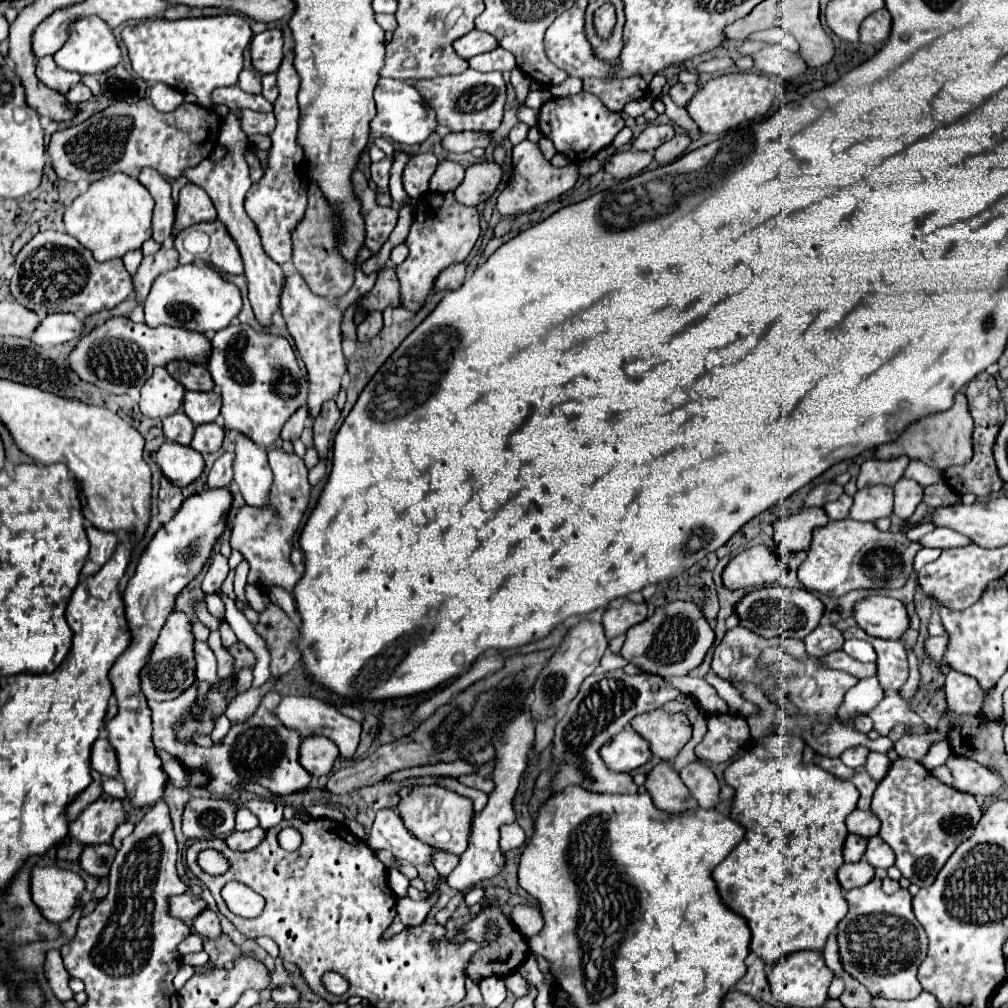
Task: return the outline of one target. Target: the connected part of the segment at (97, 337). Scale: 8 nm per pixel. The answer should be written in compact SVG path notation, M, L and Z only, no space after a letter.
M113 317L79 339L75 349L69 353L69 369L87 383L121 395L127 387L141 387L157 365L165 367L169 361L175 359L205 365L209 359L209 351L211 341L197 331L185 331L181 327L169 325L159 325L151 329L143 323L133 323L129 317Z

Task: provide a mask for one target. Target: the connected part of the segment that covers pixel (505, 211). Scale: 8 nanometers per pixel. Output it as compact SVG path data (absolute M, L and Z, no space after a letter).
M525 139L525 141L521 141L519 145L513 147L513 173L511 173L511 179L509 179L507 187L497 197L497 211L503 217L515 217L519 213L533 211L533 209L557 199L559 195L567 193L575 185L577 179L579 179L577 163L569 163L565 167L553 167L543 157L539 145Z

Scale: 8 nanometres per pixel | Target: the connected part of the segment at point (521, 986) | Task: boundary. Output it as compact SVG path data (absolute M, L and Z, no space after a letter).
M513 971L513 975L505 975L505 985L509 991L515 993L515 997L521 997L527 993L527 983L519 971Z

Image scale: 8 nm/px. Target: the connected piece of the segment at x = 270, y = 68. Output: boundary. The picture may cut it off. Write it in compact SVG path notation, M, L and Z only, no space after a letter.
M269 29L251 39L251 65L259 73L275 73L283 59L283 33Z

